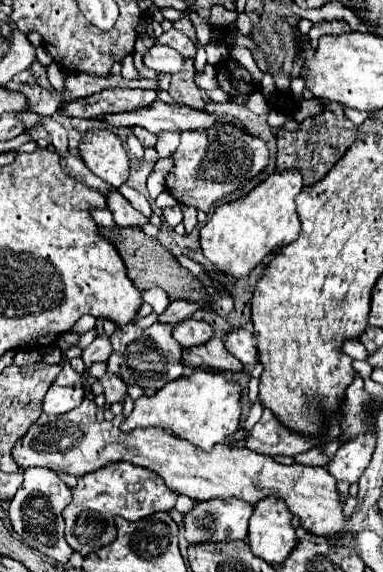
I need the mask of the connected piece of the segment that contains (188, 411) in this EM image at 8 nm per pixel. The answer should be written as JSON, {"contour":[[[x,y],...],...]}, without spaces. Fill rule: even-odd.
{"contour":[[[195,369],[193,375],[181,377],[177,381],[165,383],[161,391],[157,391],[153,397],[139,397],[135,401],[135,407],[129,417],[121,423],[121,431],[131,433],[137,427],[159,427],[169,429],[175,437],[181,437],[203,451],[211,451],[213,445],[223,443],[227,435],[233,435],[239,429],[239,415],[241,415],[241,403],[239,403],[241,391],[235,383],[227,381],[219,373]]]}

